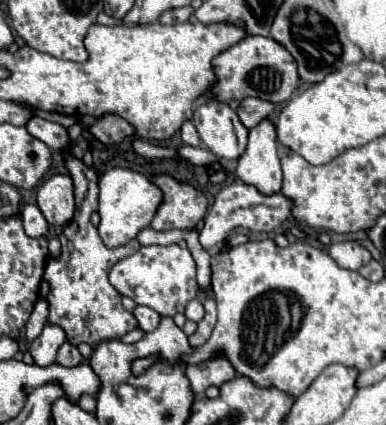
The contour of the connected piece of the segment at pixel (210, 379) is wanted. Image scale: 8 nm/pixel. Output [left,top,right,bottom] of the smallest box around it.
[186,355,236,395]

